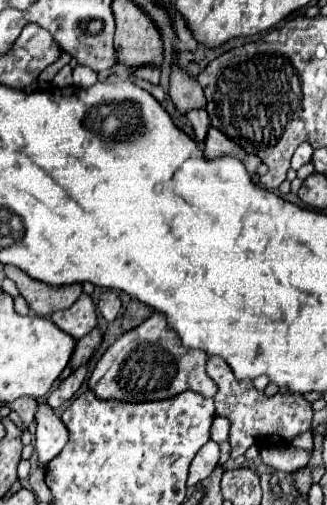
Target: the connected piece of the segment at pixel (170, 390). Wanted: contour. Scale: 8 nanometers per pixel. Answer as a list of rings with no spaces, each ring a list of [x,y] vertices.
[[[153,313],[139,327],[123,333],[99,359],[89,387],[101,399],[119,401],[157,401],[169,399],[183,391],[195,391],[203,397],[213,397],[217,385],[205,371],[207,355],[197,349],[185,349],[179,335],[167,325],[165,315]]]

